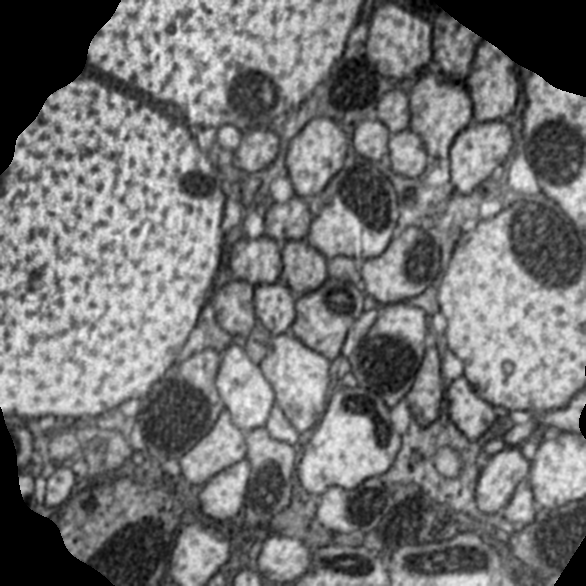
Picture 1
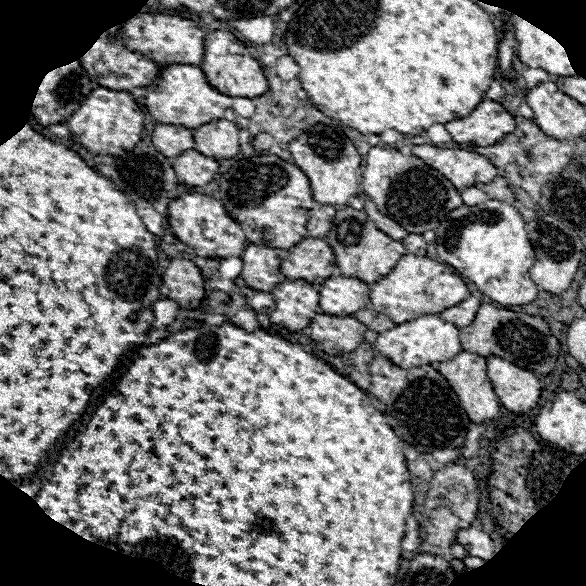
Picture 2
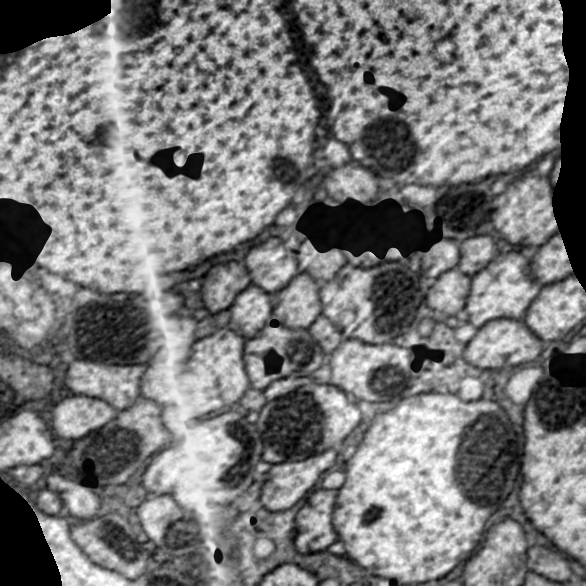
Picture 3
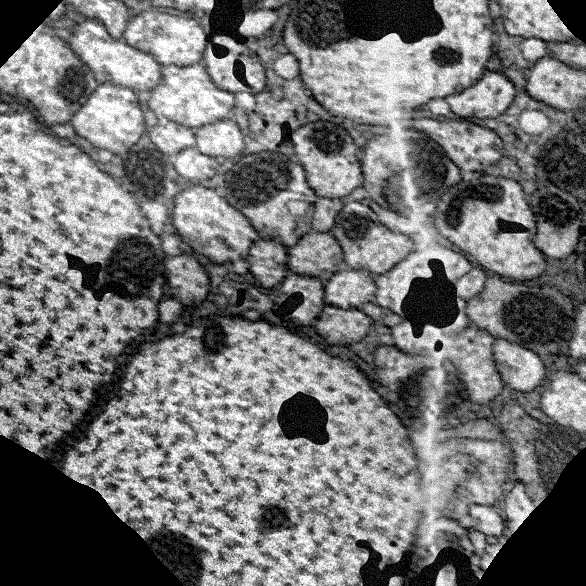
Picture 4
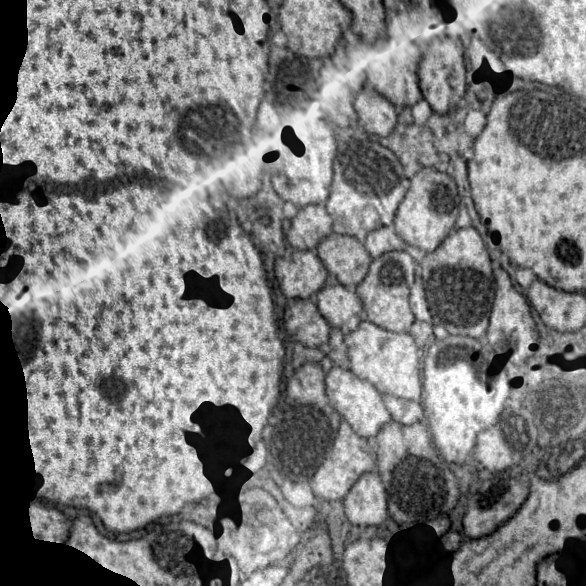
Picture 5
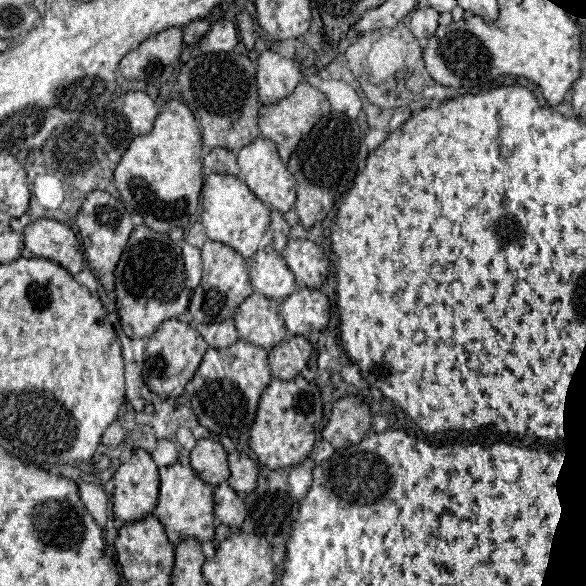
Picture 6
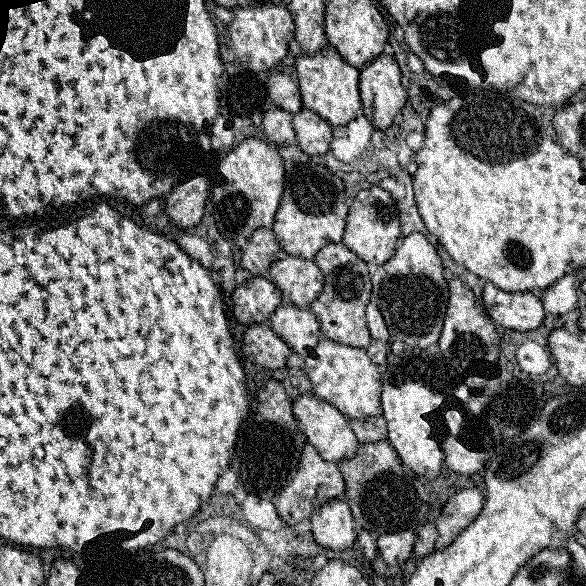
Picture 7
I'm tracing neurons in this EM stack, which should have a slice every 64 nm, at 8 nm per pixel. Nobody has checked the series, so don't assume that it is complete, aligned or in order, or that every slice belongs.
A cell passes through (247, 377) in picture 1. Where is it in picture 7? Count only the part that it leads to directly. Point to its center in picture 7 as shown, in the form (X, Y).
(324, 426)

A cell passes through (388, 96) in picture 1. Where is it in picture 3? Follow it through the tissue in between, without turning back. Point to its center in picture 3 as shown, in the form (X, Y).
(476, 253)

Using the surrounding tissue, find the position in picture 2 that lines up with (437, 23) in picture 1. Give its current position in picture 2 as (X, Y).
(94, 80)

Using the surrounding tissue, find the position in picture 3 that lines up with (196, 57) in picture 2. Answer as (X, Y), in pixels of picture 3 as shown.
(532, 319)

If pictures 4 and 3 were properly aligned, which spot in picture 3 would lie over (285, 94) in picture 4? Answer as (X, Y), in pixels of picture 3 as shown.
(446, 372)

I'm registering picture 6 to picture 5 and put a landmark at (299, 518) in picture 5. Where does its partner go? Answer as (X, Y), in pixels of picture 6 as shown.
(343, 74)

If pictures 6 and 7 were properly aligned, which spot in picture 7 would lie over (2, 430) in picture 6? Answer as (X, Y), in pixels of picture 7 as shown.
(522, 114)

